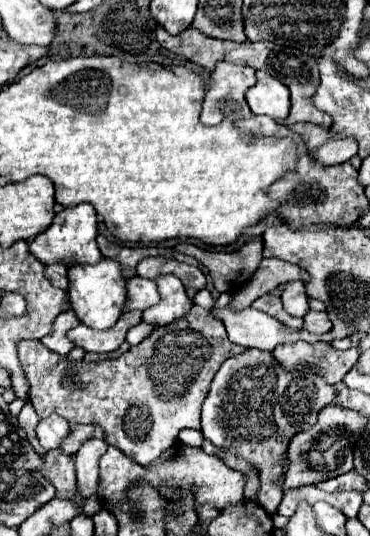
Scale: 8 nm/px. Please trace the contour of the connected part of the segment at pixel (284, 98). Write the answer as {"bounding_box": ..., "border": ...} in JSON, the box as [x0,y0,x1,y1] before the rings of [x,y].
{"bounding_box":[246,70,290,120],"border":[[[258,70],[256,84],[246,92],[246,102],[254,114],[284,120],[290,110],[290,92],[278,78]]]}

